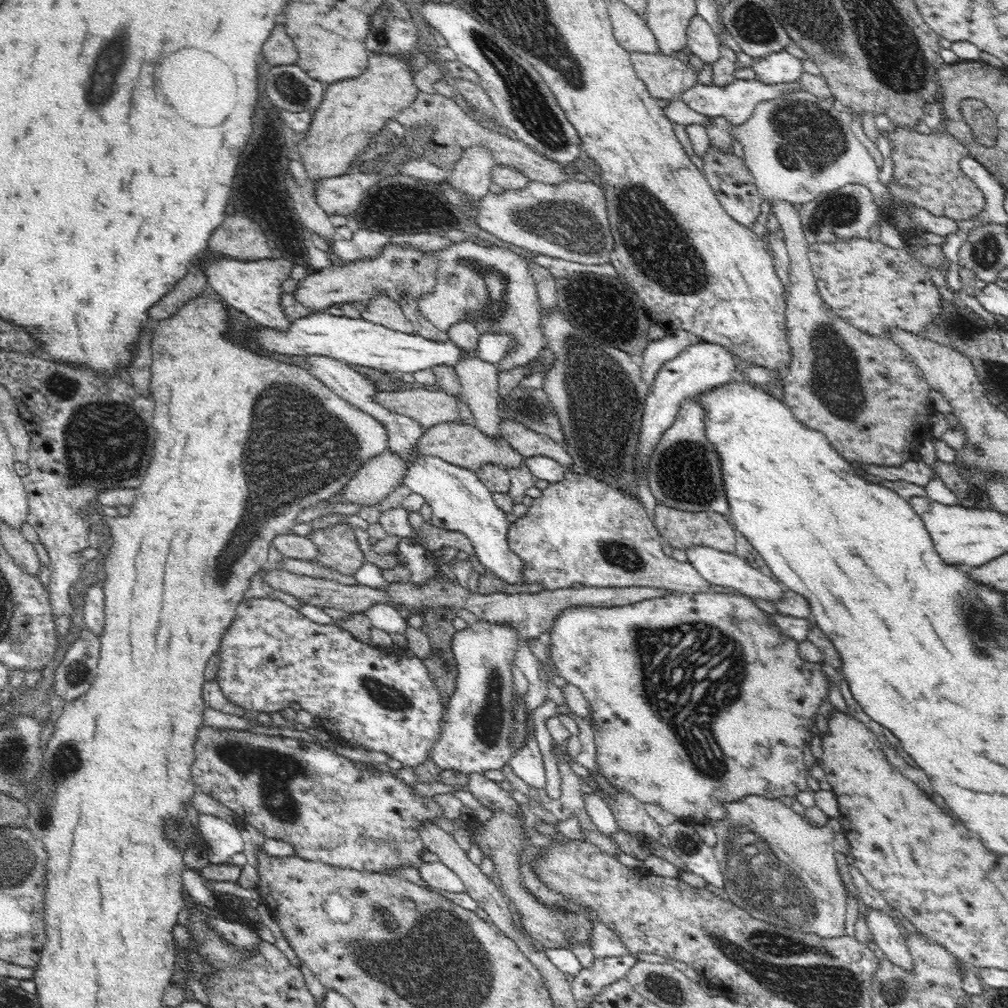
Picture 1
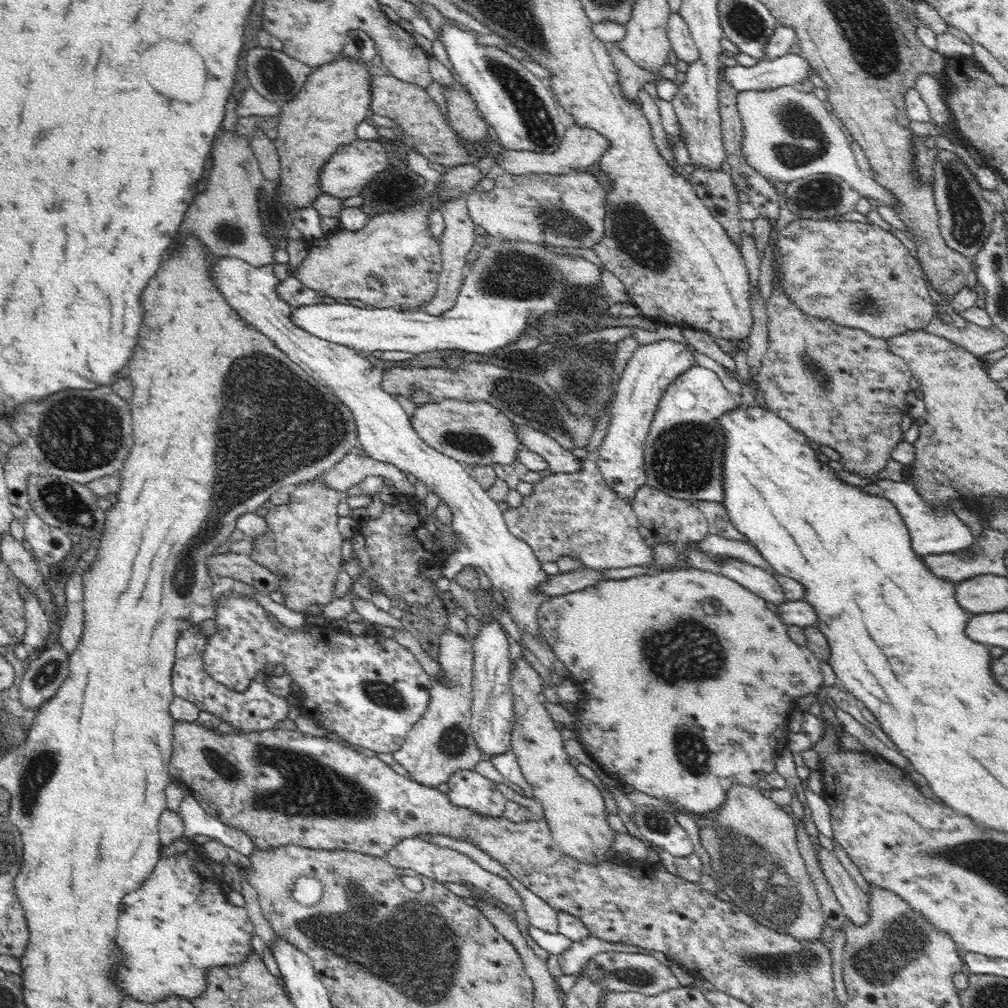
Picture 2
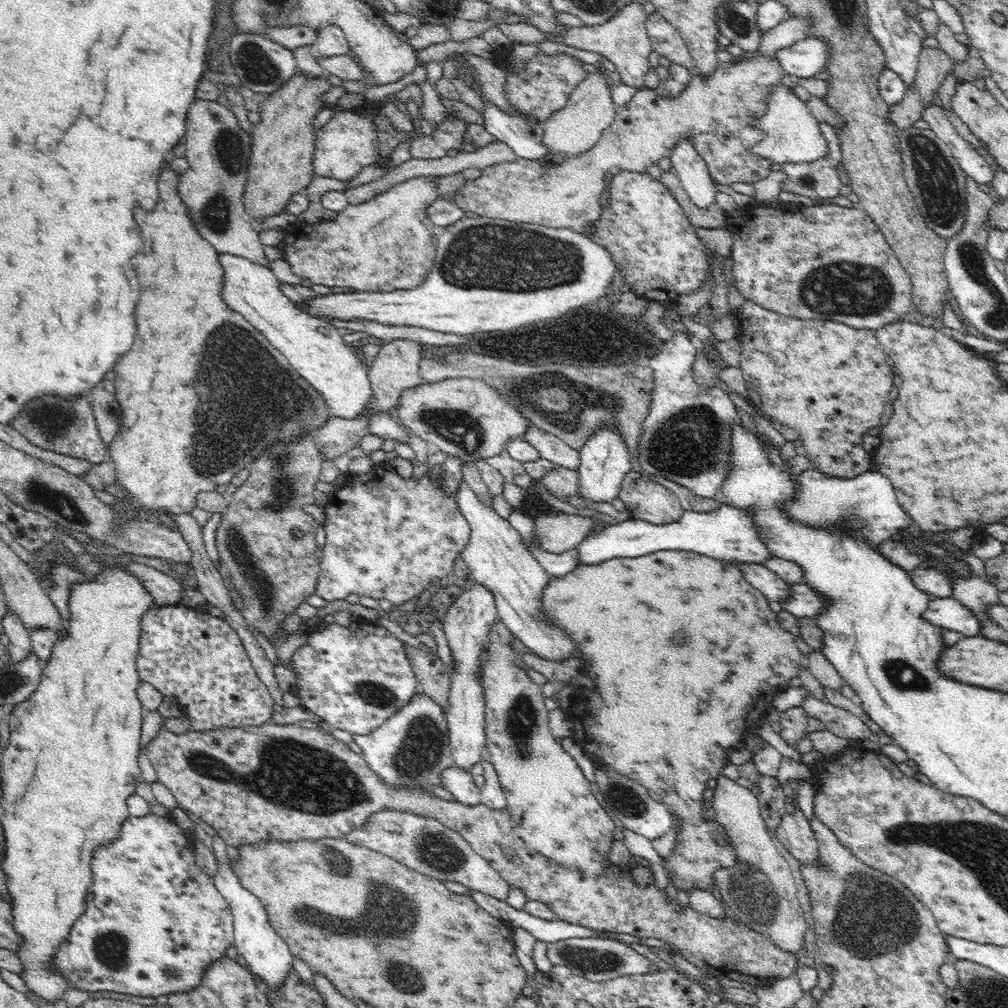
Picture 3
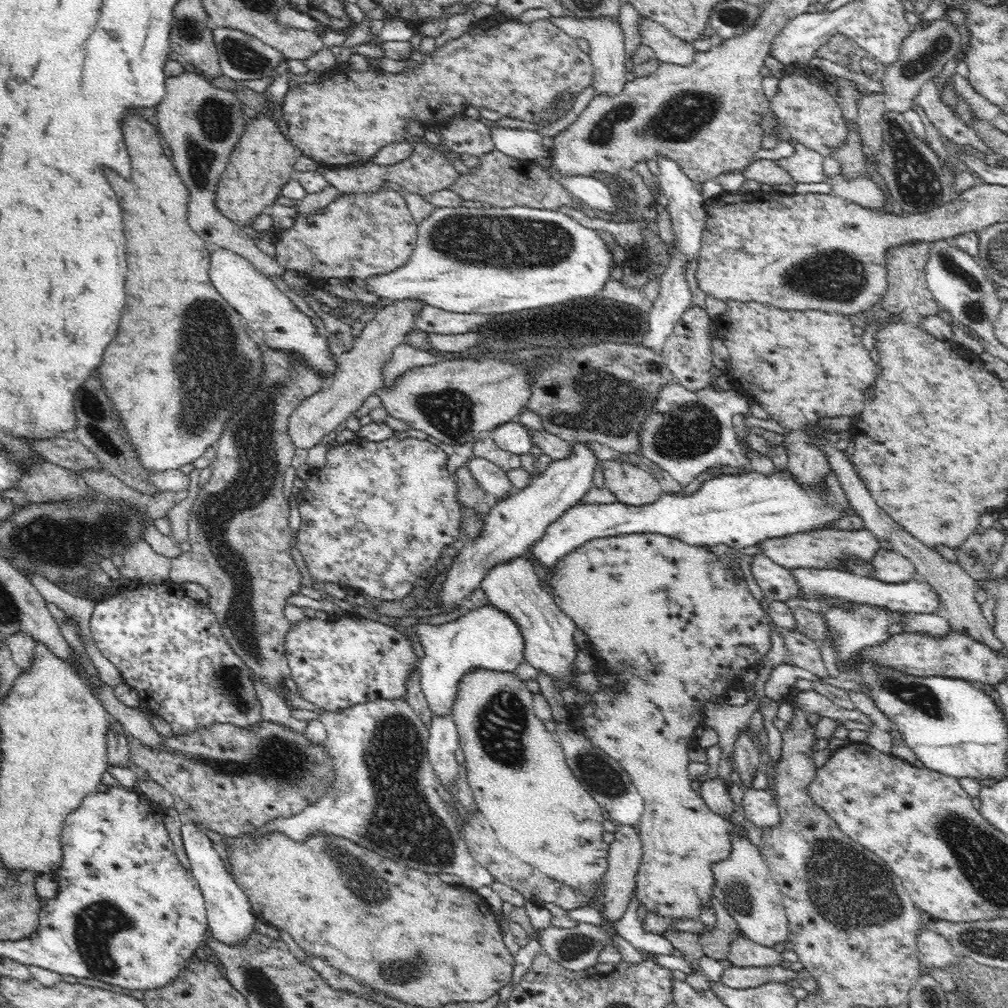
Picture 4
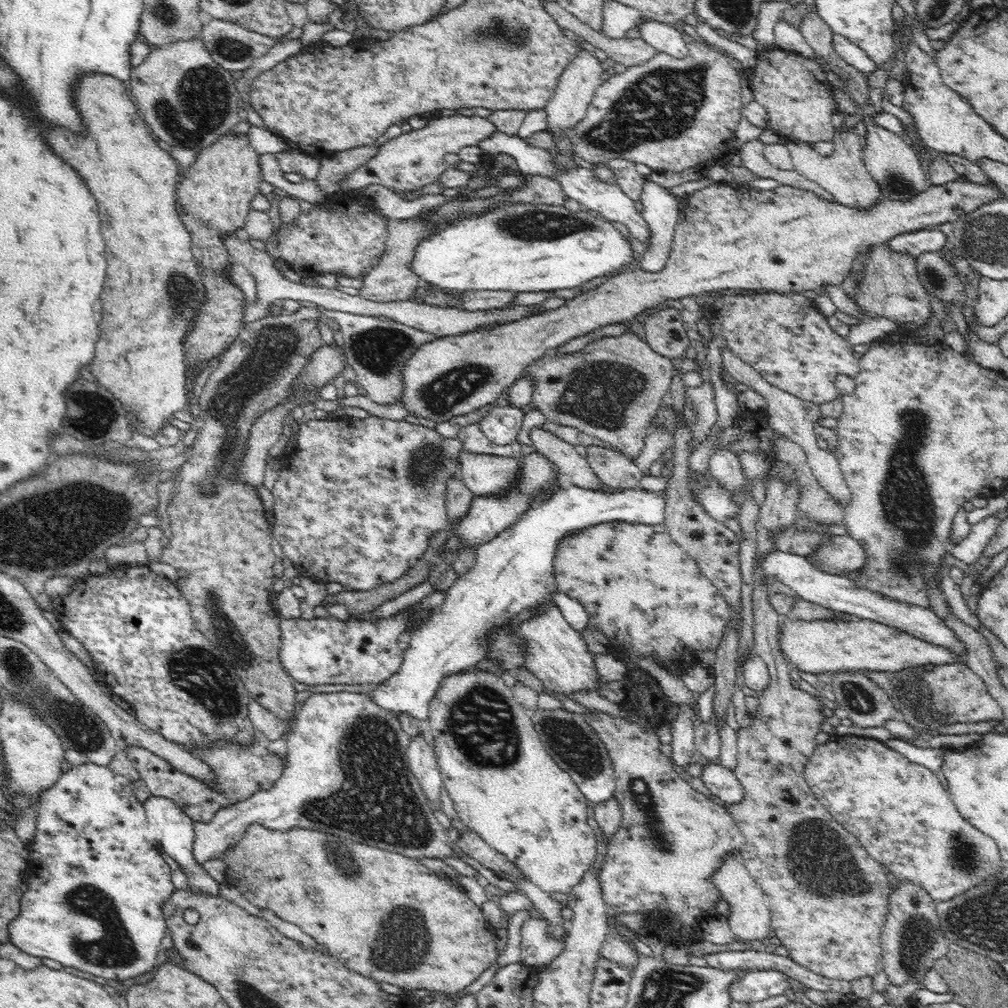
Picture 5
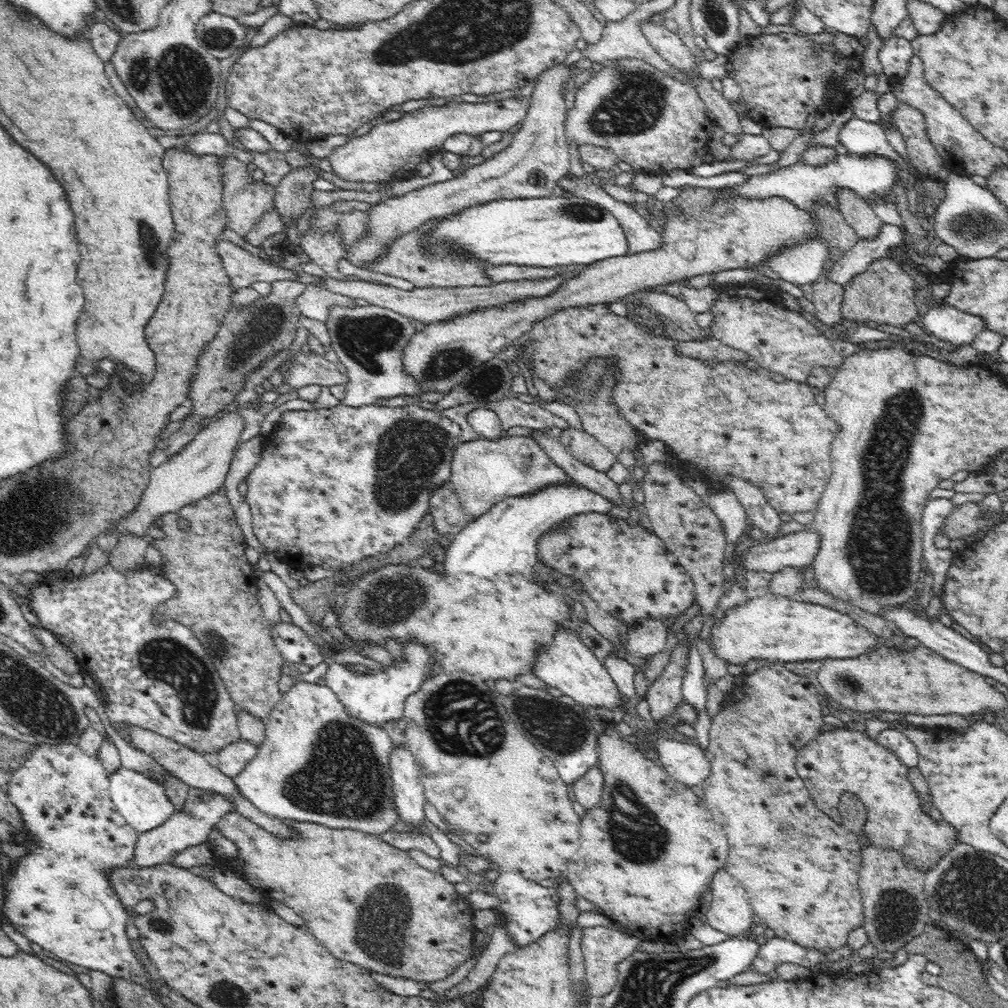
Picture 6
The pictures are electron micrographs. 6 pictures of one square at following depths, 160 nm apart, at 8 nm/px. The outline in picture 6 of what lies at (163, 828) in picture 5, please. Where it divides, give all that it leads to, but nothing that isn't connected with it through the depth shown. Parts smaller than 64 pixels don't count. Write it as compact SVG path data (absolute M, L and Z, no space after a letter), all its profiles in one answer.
M122 768L118 774L114 774L110 778L110 797L112 797L112 802L118 807L128 825L132 826L138 834L148 834L148 832L162 828L176 812L174 804L166 798L164 788L160 784L152 782L152 778L147 778L132 770L126 770L126 768Z

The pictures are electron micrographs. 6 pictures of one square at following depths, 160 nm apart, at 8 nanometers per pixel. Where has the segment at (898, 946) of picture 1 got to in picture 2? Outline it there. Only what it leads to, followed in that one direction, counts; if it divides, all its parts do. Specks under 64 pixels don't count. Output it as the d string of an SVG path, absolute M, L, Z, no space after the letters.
M820 846L817 850L820 866L824 870L824 876L828 879L834 894L842 905L844 914L849 922L856 927L867 927L869 919L867 914L870 909L870 898L863 892L862 888L848 875L848 872L834 853L824 850Z

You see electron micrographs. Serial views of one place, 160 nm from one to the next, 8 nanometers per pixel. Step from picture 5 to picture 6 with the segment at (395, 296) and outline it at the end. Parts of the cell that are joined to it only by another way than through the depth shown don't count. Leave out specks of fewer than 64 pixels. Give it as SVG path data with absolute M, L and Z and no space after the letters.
M560 63L540 73L522 128L514 135L511 146L506 150L486 159L484 164L468 167L466 174L454 180L400 196L386 196L380 203L373 205L368 214L367 234L351 245L349 250L352 254L347 260L360 269L376 271L375 266L395 235L419 229L433 218L450 218L467 208L497 200L556 197L559 180L568 176L571 167L570 144L565 131L567 112L570 110L566 106L566 86L576 74L571 71L571 66Z

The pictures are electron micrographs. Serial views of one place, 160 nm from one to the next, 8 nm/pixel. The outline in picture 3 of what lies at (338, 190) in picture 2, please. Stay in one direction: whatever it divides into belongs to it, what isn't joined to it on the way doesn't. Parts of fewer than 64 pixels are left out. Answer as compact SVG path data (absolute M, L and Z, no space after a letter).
M338 110L336 120L330 120L332 124L332 140L328 146L316 146L313 153L313 169L320 177L334 178L338 181L346 182L352 180L360 174L363 168L374 163L388 161L389 155L400 142L404 142L411 137L411 134L400 133L392 128L392 124L382 116L380 112L362 112L362 114L352 114L352 112L342 112Z

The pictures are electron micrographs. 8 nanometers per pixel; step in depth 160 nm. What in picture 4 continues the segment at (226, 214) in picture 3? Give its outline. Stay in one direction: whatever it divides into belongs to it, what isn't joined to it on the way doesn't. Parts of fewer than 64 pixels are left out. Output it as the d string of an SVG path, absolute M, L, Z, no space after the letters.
M191 68L180 78L172 76L166 82L166 94L156 108L160 136L172 150L171 161L189 192L187 217L191 229L205 242L216 244L249 260L262 275L282 277L285 268L264 254L254 243L254 237L244 233L243 226L233 223L216 206L217 181L229 163L229 156L246 126L243 104L232 91L218 88L198 71Z

